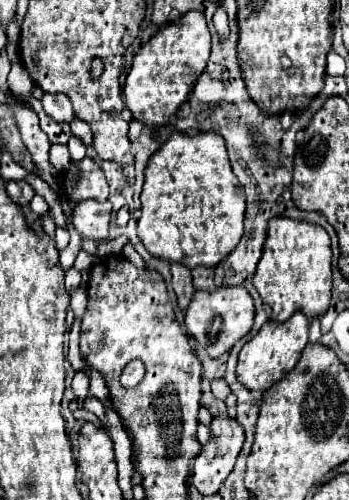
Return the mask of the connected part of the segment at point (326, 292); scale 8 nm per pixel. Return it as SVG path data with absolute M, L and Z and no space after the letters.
M282 216L270 218L254 286L272 308L272 320L276 322L288 320L294 310L302 310L308 318L324 314L332 292L332 248L328 232L314 222L296 222Z

